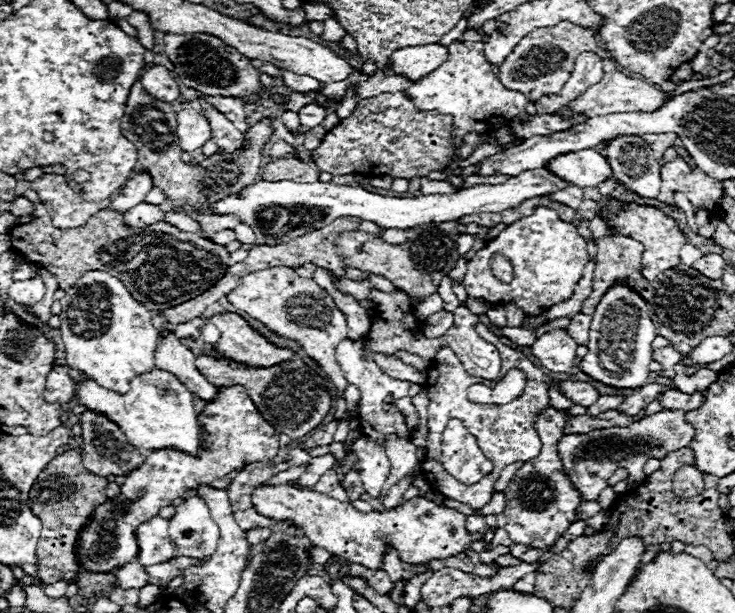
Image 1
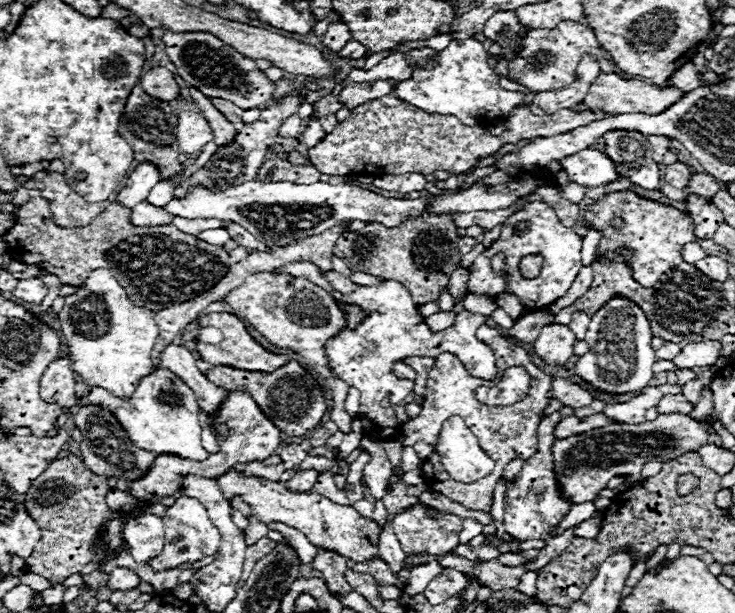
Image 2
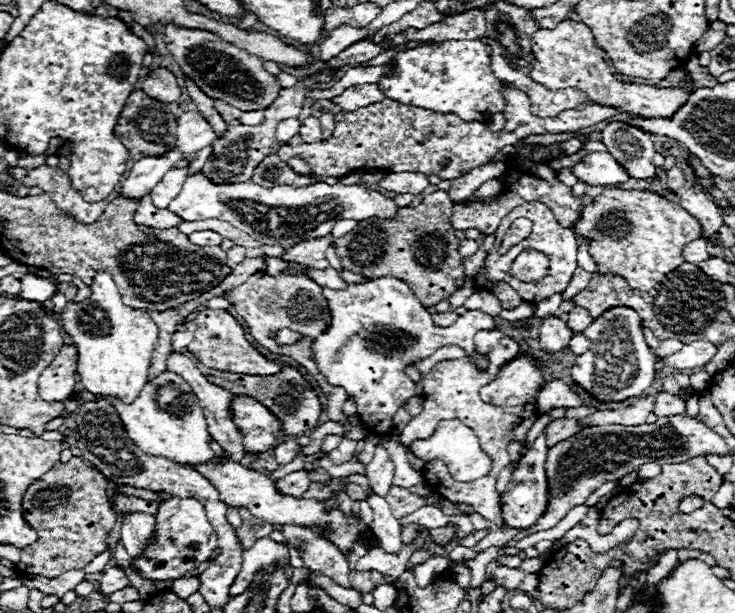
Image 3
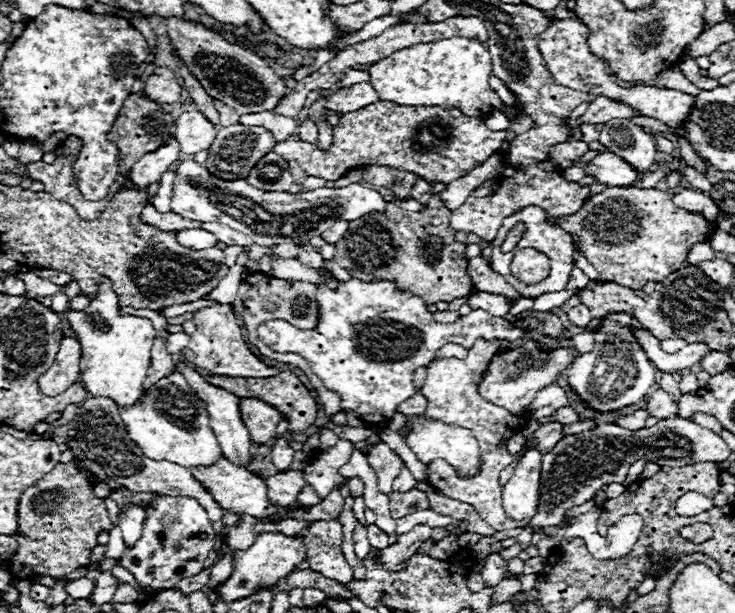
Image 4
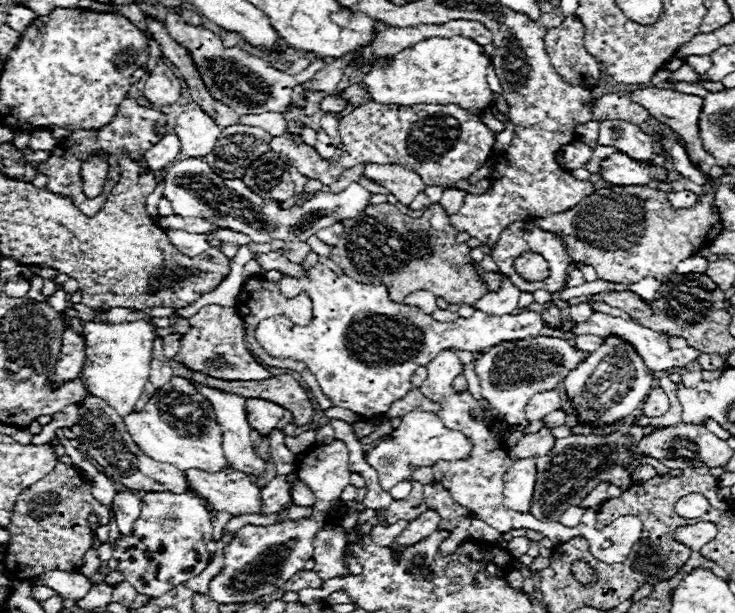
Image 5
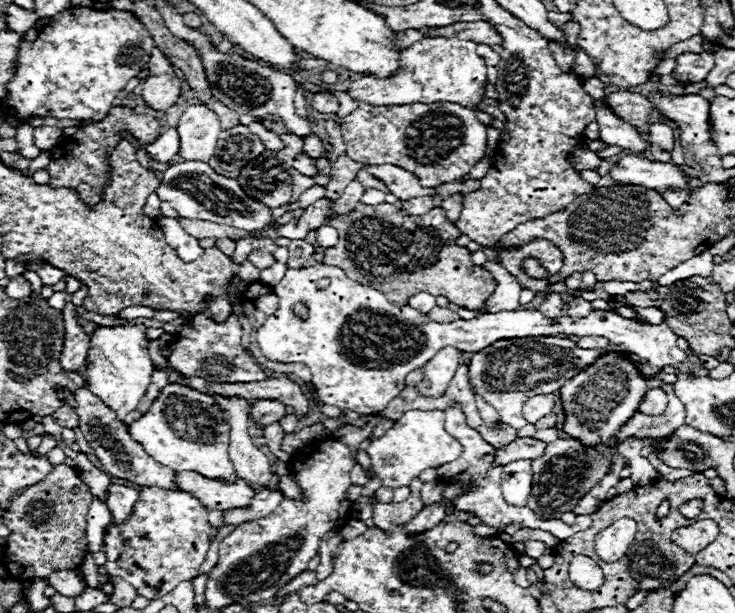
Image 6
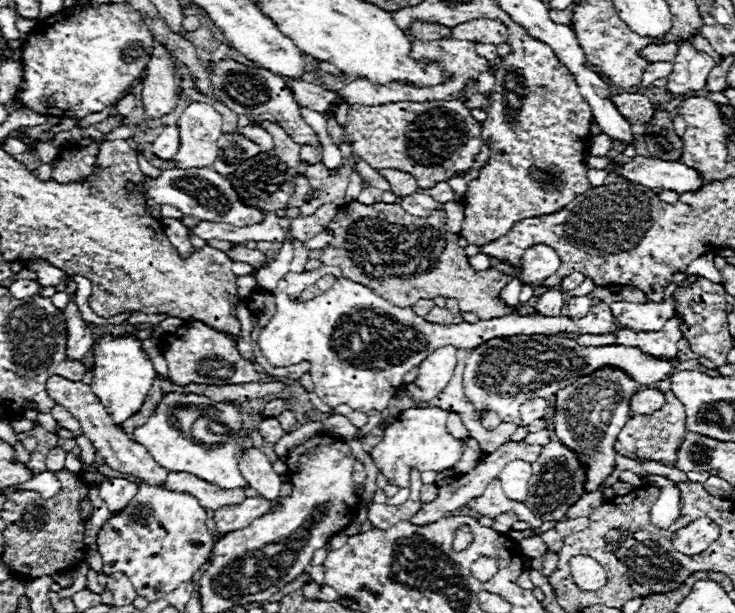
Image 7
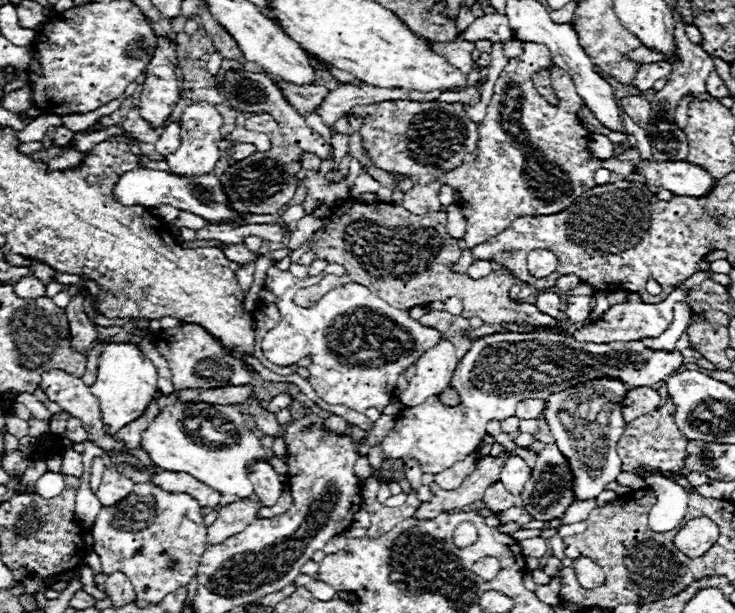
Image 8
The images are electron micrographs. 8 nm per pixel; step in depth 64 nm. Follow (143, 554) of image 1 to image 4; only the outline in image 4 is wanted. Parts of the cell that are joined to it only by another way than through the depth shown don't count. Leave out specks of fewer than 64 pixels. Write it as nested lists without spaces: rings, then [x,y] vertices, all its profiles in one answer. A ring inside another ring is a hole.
[[[128,504],[122,514],[120,514],[120,530],[122,530],[122,538],[124,542],[130,546],[134,544],[134,540],[138,540],[140,536],[140,528],[142,528],[142,520],[144,520],[144,510],[138,504]]]

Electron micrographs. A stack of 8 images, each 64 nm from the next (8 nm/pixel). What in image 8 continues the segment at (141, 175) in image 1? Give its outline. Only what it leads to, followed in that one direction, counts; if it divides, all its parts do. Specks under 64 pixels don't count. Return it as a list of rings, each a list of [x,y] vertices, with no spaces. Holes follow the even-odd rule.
[[[176,120],[176,122],[170,122],[170,124],[164,128],[162,136],[158,138],[158,142],[156,142],[156,150],[158,150],[162,156],[168,156],[170,152],[178,150],[180,144],[182,144],[182,136],[180,136],[180,132],[182,132],[180,122],[178,122],[178,120]]]

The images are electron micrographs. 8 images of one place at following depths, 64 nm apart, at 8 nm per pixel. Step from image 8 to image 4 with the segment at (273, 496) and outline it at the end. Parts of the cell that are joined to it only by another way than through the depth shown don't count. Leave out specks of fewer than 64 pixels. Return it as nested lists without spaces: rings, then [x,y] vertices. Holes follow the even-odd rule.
[[[180,364],[180,372],[182,376],[186,376],[188,384],[194,388],[194,392],[198,392],[198,396],[202,396],[202,400],[206,400],[206,410],[210,412],[210,426],[214,428],[222,454],[226,460],[230,460],[234,466],[248,466],[250,462],[250,432],[242,422],[240,416],[240,398],[236,394],[230,394],[222,388],[210,386],[206,380],[202,380],[202,376],[188,364]]]

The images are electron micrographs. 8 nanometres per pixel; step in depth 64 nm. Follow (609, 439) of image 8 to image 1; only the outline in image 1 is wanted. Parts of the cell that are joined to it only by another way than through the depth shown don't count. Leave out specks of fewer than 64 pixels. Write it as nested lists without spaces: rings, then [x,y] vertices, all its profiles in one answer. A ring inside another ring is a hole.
[[[614,286],[600,300],[592,314],[588,334],[588,354],[580,360],[580,370],[592,380],[614,388],[642,388],[650,374],[652,340],[656,336],[646,302],[626,286]]]

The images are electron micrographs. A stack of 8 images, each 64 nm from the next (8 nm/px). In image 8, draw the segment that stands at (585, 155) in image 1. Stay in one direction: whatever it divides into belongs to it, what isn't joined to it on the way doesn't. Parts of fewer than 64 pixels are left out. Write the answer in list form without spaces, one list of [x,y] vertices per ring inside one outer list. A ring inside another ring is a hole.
[[[640,160],[636,164],[636,174],[644,180],[644,184],[666,188],[674,196],[702,198],[710,194],[716,186],[716,180],[710,176],[710,172],[690,162]]]

